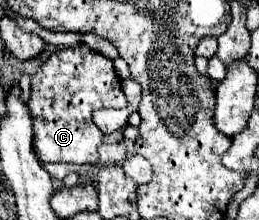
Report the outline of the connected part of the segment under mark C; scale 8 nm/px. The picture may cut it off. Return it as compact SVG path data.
M84 43L78 47L64 47L48 57L48 61L32 75L32 89L30 89L30 111L34 117L34 151L42 163L98 163L98 147L106 143L108 135L104 135L96 123L92 121L92 113L104 107L124 107L128 103L122 87L120 77L114 73L114 65L102 53L88 49Z

